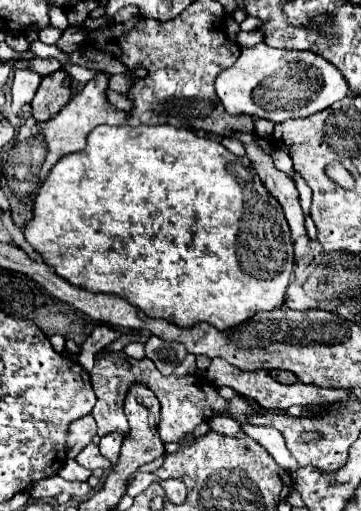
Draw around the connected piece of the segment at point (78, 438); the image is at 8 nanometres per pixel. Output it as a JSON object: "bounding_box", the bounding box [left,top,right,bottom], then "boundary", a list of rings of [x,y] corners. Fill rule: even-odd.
{"bounding_box":[67,416,97,458],"boundary":[[[81,416],[79,420],[75,420],[75,424],[69,426],[69,432],[67,432],[67,458],[75,458],[89,442],[91,438],[97,434],[97,428],[95,428],[95,420],[91,420],[91,416]]]}

